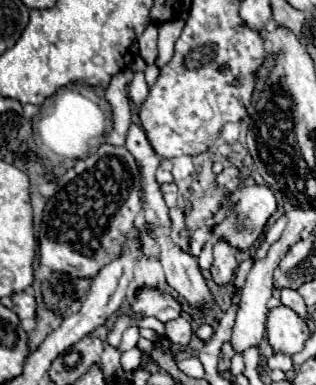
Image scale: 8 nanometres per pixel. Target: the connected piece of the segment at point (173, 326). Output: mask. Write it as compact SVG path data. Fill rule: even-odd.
M176 318L172 322L166 324L166 336L174 342L174 344L188 344L190 338L194 336L194 330L192 330L192 322L186 320L186 318Z

